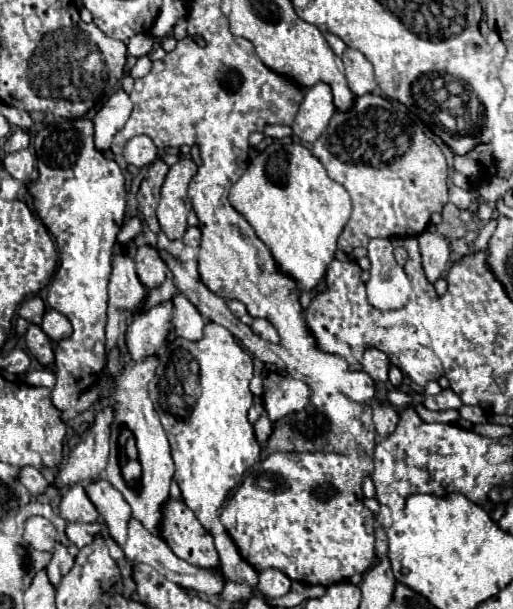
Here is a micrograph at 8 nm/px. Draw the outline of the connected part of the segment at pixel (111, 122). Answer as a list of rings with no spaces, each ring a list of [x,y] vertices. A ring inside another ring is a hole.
[[[124,91],[114,93],[106,105],[96,113],[92,119],[94,123],[94,145],[100,153],[106,153],[110,149],[112,137],[124,127],[132,113],[132,101]]]

